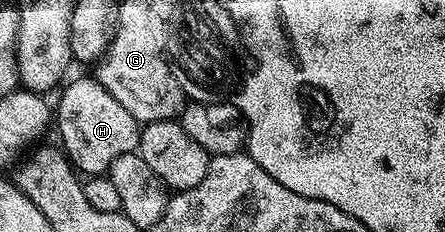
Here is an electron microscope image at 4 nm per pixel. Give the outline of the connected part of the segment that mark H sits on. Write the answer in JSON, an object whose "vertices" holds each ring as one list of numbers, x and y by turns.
{"vertices":[[81,77,60,90,57,107,55,103,55,127,57,123,63,152,78,174,105,175,119,155,138,152,142,126,133,118,131,111,111,95,111,91,104,89,100,81,89,77]]}

